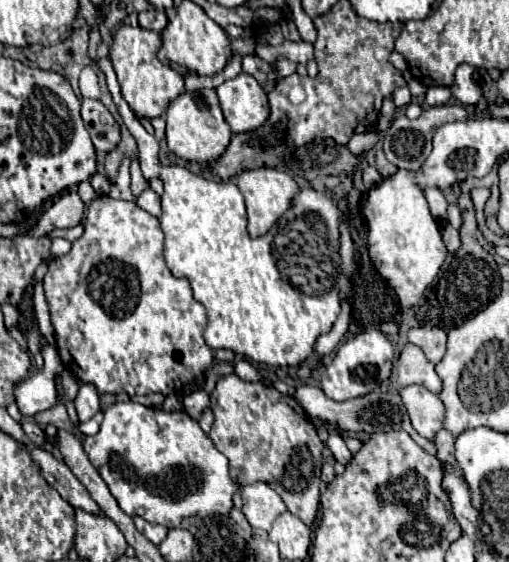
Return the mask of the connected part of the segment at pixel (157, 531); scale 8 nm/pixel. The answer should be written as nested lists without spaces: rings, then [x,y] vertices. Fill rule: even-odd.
[[[134,517],[134,525],[136,525],[136,529],[148,539],[148,541],[152,541],[154,545],[160,545],[164,539],[166,539],[166,533],[168,533],[168,529],[166,527],[162,527],[162,525],[154,525],[154,523],[148,523],[146,519],[142,519],[142,517]]]

